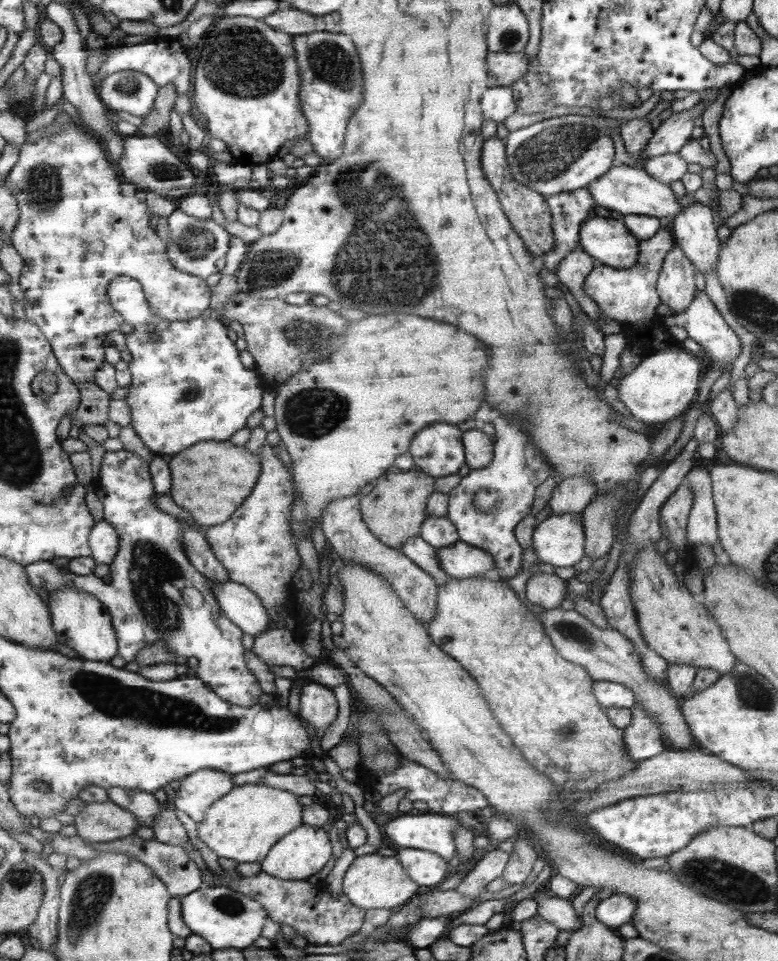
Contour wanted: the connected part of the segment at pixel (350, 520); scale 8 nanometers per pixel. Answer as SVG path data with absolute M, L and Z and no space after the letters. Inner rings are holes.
M348 496L331 500L325 506L325 514L321 518L321 527L327 542L343 562L355 562L372 569L378 576L385 577L398 592L398 597L405 602L406 608L422 624L433 623L437 616L438 586L430 574L416 566L402 551L386 545L367 526L359 509L360 496Z

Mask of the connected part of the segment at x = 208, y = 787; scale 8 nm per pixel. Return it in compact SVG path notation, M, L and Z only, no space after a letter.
M214 769L195 772L179 781L180 787L170 806L188 814L196 823L202 822L210 806L236 786L233 774Z

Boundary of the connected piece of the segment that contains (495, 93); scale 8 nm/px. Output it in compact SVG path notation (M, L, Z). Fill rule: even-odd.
M490 86L481 100L482 114L486 120L500 123L517 109L513 89L504 86Z

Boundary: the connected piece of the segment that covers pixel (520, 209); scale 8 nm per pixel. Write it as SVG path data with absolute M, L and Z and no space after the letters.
M496 135L494 137L485 140L481 150L482 156L480 156L482 173L486 177L486 181L493 186L494 192L496 192L500 206L508 217L512 228L516 229L518 236L522 238L522 241L526 242L527 248L530 253L536 257L536 265L544 265L544 255L554 249L556 245L556 237L554 236L552 226L552 213L545 196L542 196L539 192L520 182L516 182L512 178L509 170L509 161L506 158L505 152L505 140L500 140Z

